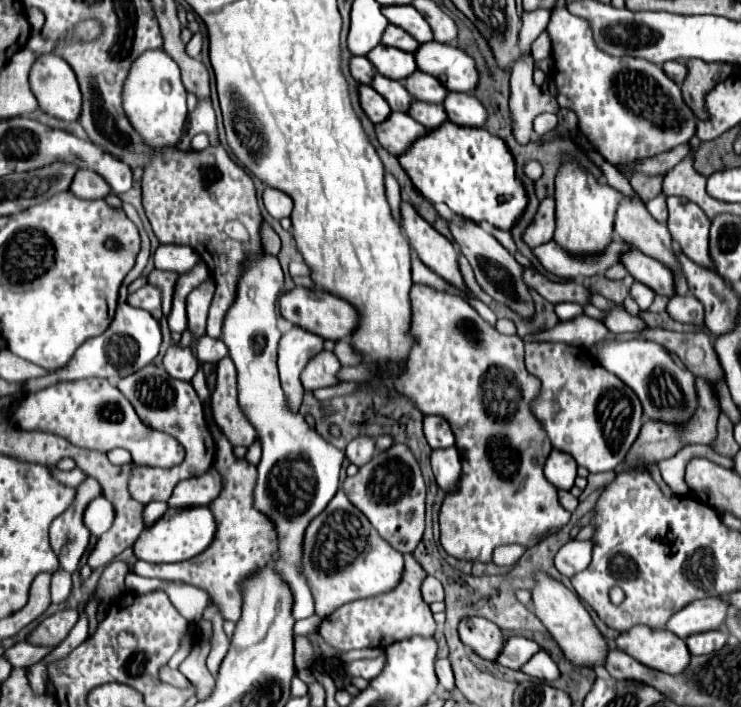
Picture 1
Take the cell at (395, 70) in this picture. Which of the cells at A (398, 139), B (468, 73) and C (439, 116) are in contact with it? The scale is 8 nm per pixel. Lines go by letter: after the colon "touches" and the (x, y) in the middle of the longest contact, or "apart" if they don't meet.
A: apart
B: touches (415, 60)
C: apart

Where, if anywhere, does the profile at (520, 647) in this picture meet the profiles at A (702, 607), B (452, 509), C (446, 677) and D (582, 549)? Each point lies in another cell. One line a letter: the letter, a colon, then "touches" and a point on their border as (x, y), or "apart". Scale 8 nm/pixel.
A: apart
B: apart
C: apart
D: apart

